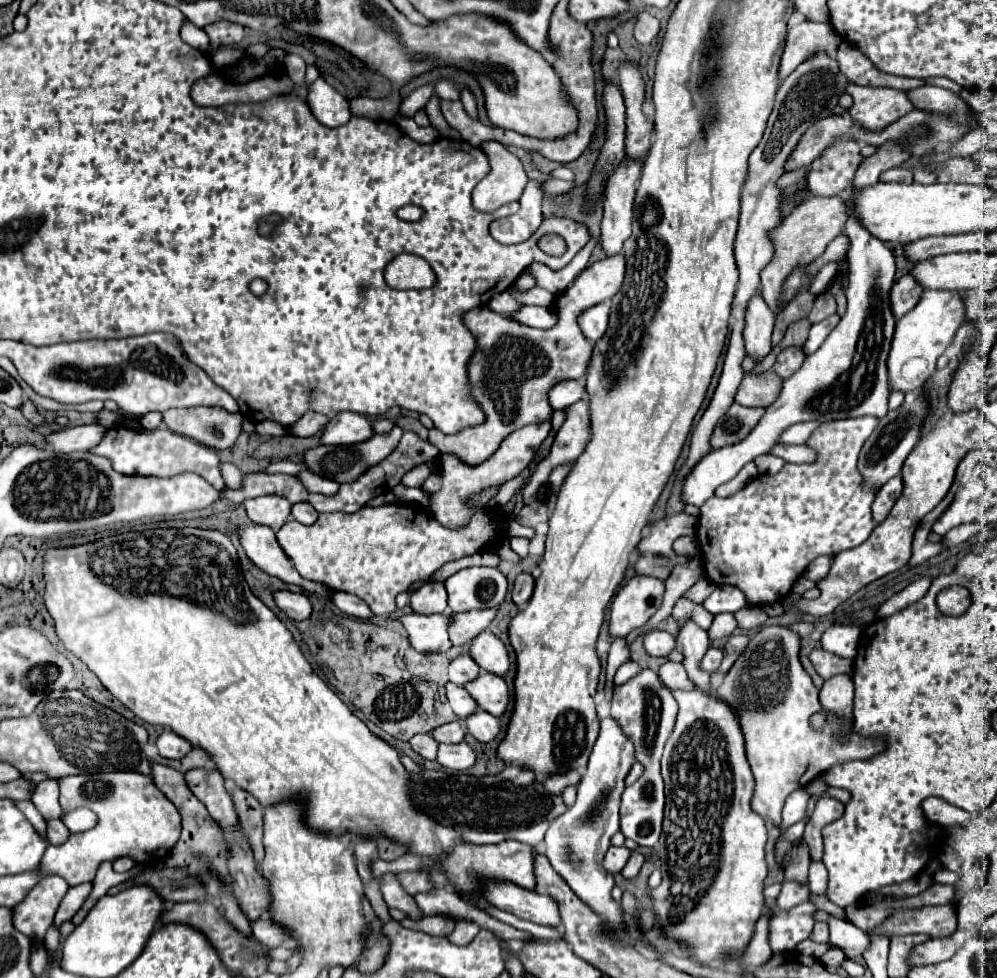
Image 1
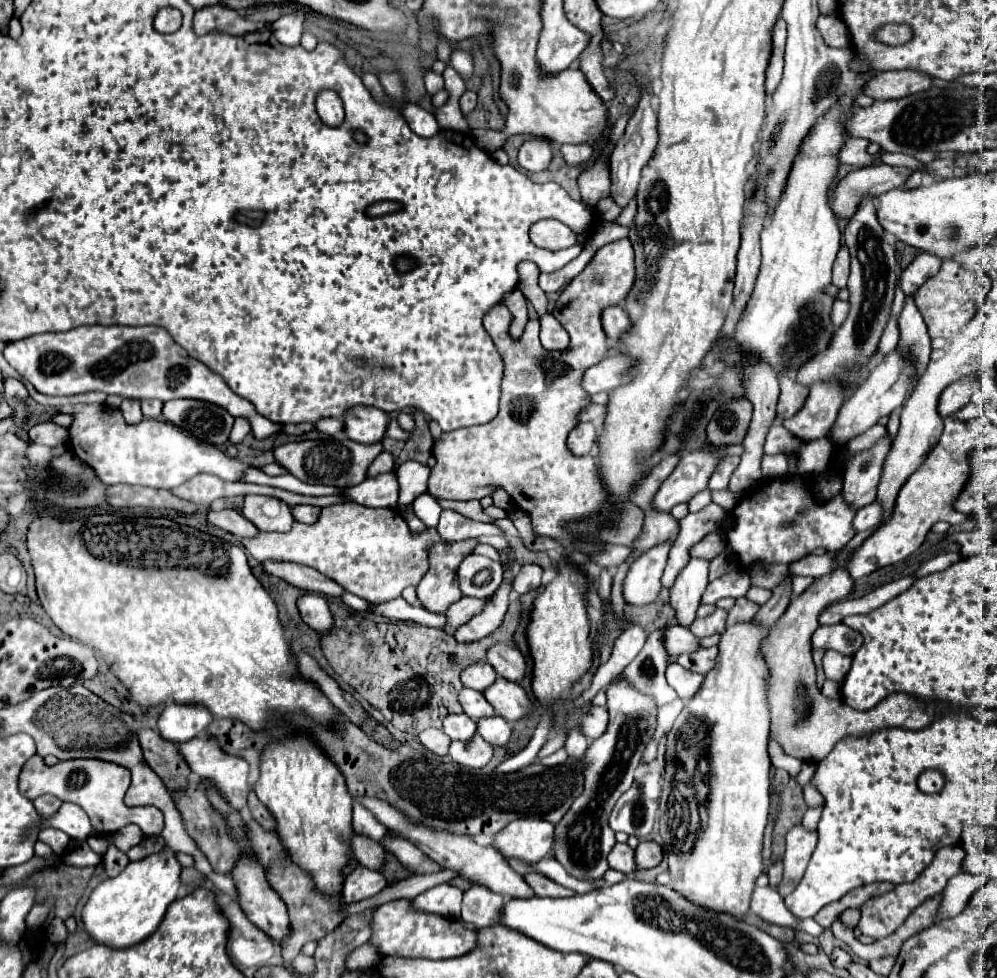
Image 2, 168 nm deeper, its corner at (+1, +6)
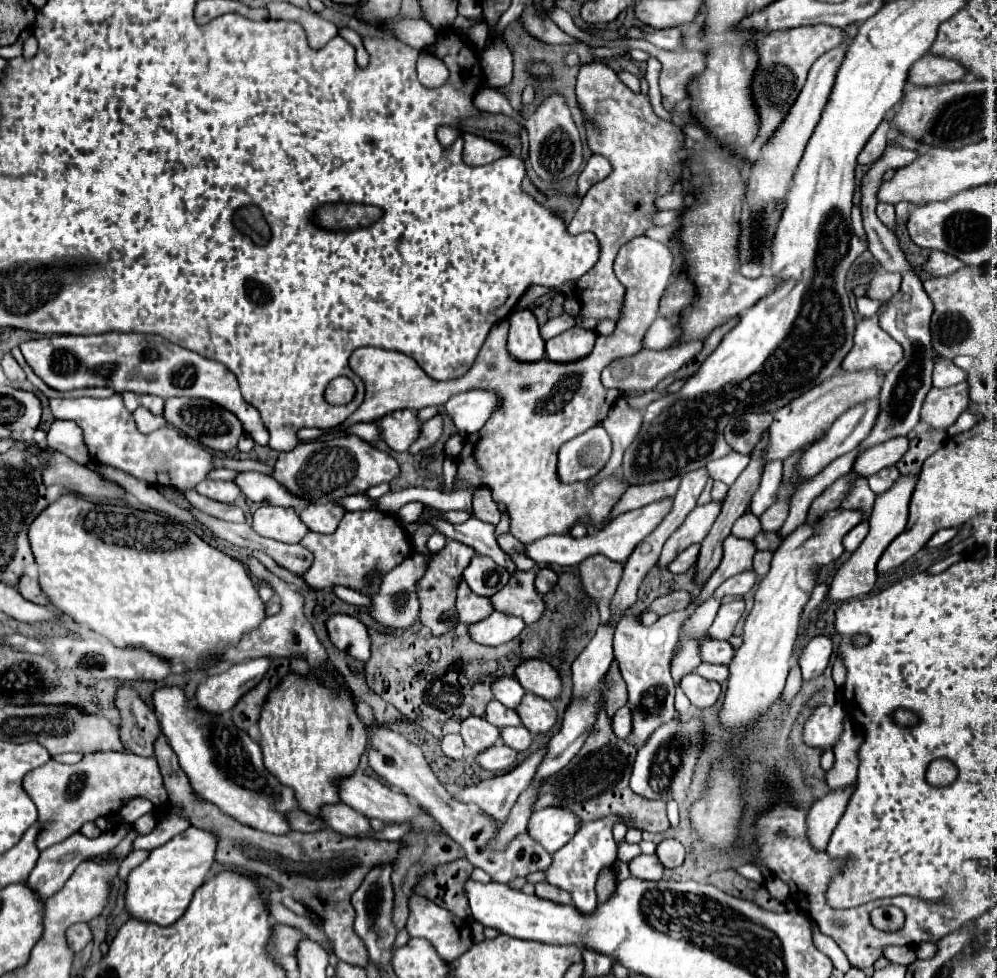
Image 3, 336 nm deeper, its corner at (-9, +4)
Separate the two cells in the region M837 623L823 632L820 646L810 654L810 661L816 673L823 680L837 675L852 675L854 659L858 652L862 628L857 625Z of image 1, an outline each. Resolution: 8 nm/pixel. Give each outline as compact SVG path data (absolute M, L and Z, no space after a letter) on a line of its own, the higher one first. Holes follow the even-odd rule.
M844 623L845 626L839 626L839 624L829 626L823 632L823 636L820 639L820 647L830 654L842 658L855 659L862 628L847 623Z
M815 647L810 654L810 661L816 673L823 680L837 675L852 675L854 672L854 659L847 659L830 654L822 647Z

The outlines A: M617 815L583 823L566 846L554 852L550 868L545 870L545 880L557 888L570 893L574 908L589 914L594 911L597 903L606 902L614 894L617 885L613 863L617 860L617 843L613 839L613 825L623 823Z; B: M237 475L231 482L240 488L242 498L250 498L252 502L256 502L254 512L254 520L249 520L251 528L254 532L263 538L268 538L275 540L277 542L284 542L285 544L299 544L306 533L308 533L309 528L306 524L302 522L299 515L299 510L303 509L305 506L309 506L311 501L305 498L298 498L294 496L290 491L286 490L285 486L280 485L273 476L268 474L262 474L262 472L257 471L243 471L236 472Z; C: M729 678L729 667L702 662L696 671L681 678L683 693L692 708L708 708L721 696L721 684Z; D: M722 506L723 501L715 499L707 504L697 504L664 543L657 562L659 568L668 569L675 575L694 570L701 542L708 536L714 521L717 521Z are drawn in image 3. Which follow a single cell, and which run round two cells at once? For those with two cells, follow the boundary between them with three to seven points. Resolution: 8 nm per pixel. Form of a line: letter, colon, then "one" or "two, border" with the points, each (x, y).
A: two, border (612, 864), (606, 865), (597, 874), (594, 886), (597, 902)
B: two, border (256, 506), (264, 502), (272, 505), (292, 507), (297, 512)
C: two, border (695, 672), (706, 679), (717, 681), (720, 684)
D: two, border (700, 543), (694, 542), (688, 545), (667, 565), (667, 568)

